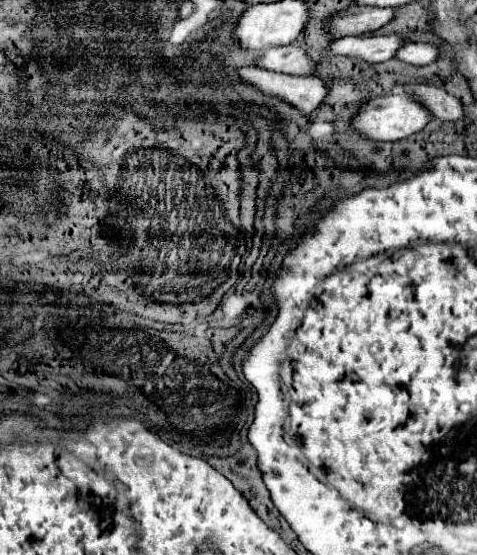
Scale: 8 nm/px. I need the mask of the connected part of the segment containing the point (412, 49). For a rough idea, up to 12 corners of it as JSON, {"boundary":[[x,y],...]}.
{"boundary":[[407,43],[395,57],[409,65],[439,59],[433,43]]}

